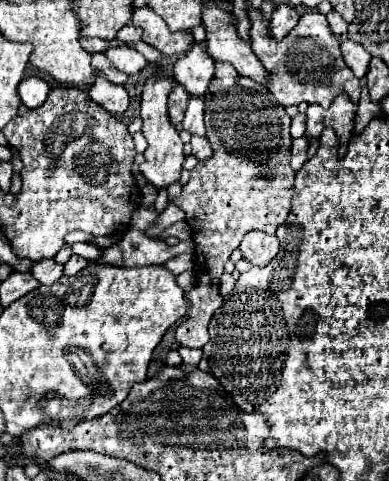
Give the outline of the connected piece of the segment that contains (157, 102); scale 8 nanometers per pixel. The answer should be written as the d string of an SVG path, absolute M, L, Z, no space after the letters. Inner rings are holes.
M153 76L147 80L147 84L143 86L143 98L141 98L141 118L143 118L143 136L147 138L149 146L145 150L145 162L139 166L141 174L157 188L167 188L169 184L177 182L181 178L181 164L185 160L183 154L183 142L175 130L175 126L171 124L169 116L167 116L167 96L173 88L173 82L169 78L159 78Z

